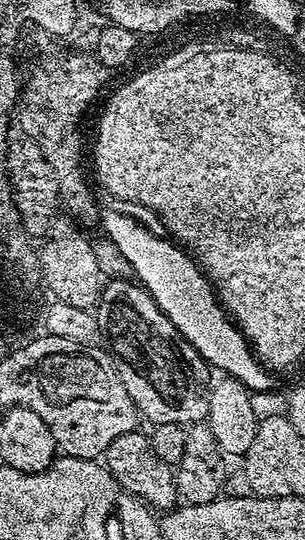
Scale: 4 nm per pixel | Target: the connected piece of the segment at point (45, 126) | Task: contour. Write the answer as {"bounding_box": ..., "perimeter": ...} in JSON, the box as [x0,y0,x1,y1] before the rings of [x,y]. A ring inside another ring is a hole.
{"bounding_box":[23,48,107,228],"perimeter":[[[49,48],[33,64],[29,77],[23,80],[23,100],[33,108],[41,111],[45,121],[41,124],[39,143],[47,162],[53,167],[57,175],[57,185],[61,191],[61,204],[85,228],[97,228],[99,224],[99,207],[94,199],[94,193],[85,185],[85,176],[81,173],[81,140],[77,137],[77,127],[89,108],[89,103],[101,92],[105,84],[107,69],[97,60],[96,55],[85,52],[68,52],[65,48]]]}

